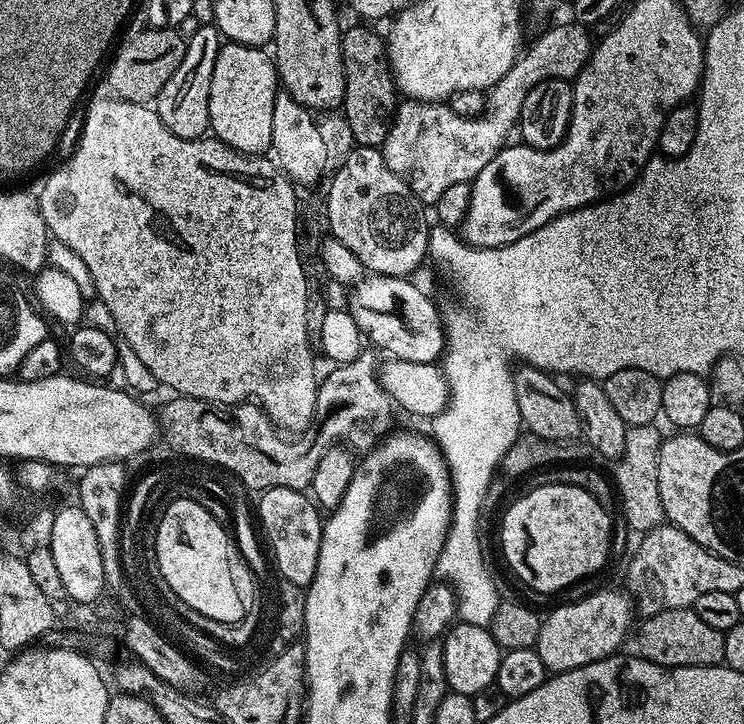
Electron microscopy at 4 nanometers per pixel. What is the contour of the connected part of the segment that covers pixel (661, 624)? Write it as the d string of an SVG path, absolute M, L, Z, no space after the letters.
M667 608L653 616L643 617L639 622L641 624L635 625L630 636L630 645L632 644L630 652L637 660L654 662L663 668L697 668L724 664L724 633L702 622L702 618L698 618L698 614L692 608Z

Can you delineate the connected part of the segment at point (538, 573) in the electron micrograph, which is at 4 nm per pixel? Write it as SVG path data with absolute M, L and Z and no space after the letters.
M551 484L538 486L538 490L527 490L523 495L504 512L504 521L500 524L500 548L504 551L505 562L526 587L536 592L560 592L578 583L583 576L598 571L607 562L608 543L612 540L612 528L608 525L610 513L602 510L586 490L578 486Z

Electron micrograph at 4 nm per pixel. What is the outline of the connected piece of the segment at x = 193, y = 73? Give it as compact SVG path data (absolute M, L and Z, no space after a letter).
M215 27L200 28L186 40L186 54L174 70L170 82L161 90L154 107L162 122L178 138L201 139L209 131L208 103L210 102L210 80L214 74L214 62L222 47L222 37Z

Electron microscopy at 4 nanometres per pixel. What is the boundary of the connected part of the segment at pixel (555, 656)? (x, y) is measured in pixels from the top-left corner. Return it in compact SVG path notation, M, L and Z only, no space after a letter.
M604 588L601 592L592 592L573 604L564 604L556 608L548 617L543 617L536 634L536 653L542 658L549 673L569 672L608 656L615 656L621 651L620 643L630 636L634 608L628 605L629 597L623 591L611 592Z

